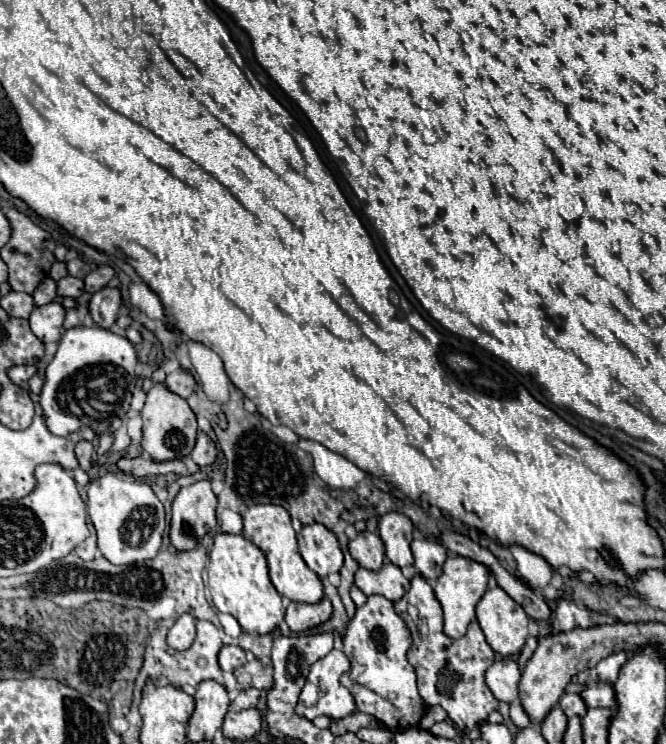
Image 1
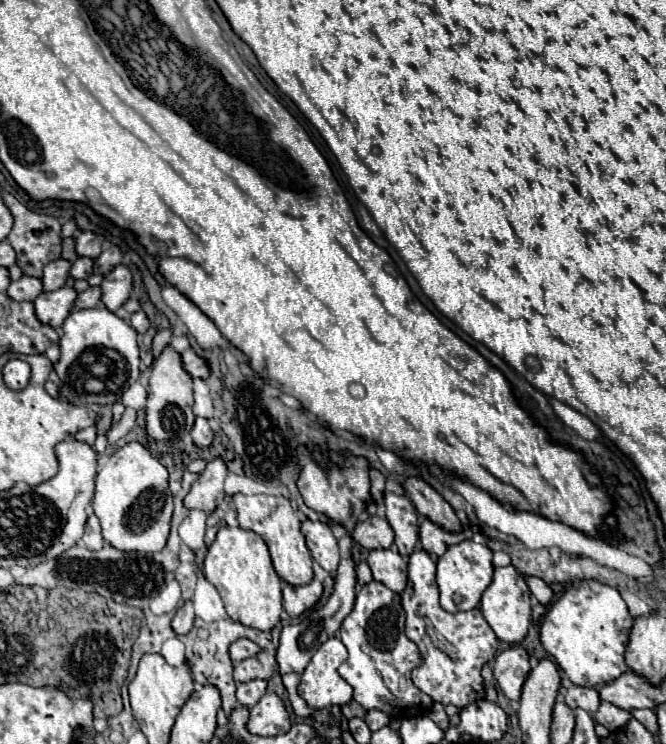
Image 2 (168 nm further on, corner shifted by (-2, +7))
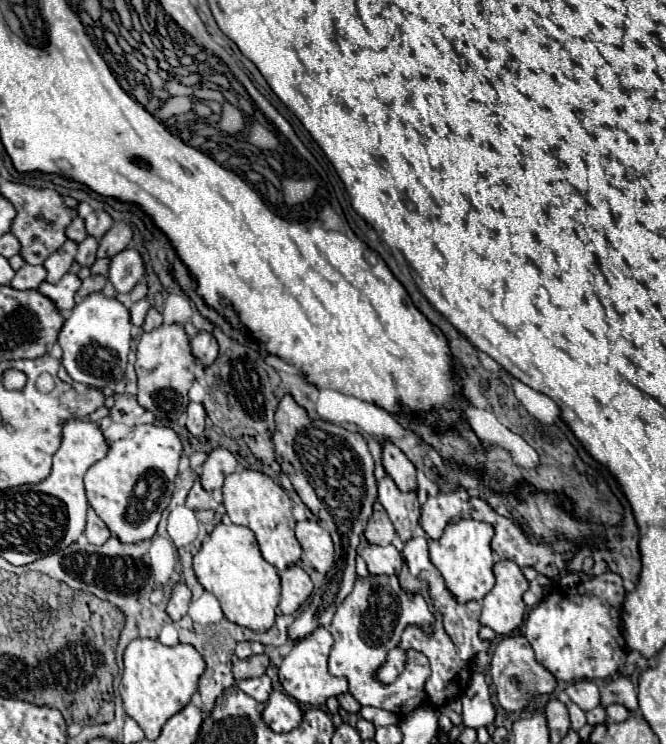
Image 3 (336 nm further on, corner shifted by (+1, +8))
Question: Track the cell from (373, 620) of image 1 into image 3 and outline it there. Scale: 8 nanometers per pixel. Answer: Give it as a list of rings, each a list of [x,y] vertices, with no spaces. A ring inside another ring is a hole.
[[[367,576],[357,578],[353,592],[339,606],[331,634],[335,638],[335,646],[329,658],[329,672],[333,676],[343,676],[349,682],[349,692],[361,706],[385,708],[397,716],[405,716],[411,710],[419,708],[425,702],[423,684],[429,678],[429,662],[423,654],[409,650],[405,670],[397,676],[395,682],[383,684],[377,682],[377,670],[387,662],[387,652],[399,646],[401,634],[409,624],[429,624],[433,620],[427,602],[421,594],[417,598],[409,598],[401,586],[397,576]]]

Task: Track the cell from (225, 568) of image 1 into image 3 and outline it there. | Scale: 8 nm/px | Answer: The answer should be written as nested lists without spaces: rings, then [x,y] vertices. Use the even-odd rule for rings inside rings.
[[[217,524],[209,534],[209,540],[203,542],[201,550],[193,558],[193,570],[199,584],[217,596],[223,614],[231,622],[255,632],[265,632],[275,624],[281,596],[279,574],[269,562],[263,560],[255,534],[249,528],[237,524]]]

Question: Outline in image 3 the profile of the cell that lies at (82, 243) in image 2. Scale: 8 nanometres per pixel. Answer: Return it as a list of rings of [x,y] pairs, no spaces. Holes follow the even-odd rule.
[[[91,212],[87,218],[85,218],[85,228],[87,228],[87,234],[93,236],[93,238],[101,238],[109,228],[113,226],[113,220],[107,212]]]

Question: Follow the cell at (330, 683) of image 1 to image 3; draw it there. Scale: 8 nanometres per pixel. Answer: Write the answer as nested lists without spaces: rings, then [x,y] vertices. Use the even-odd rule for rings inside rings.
[[[319,628],[319,630],[315,630],[315,634],[311,634],[311,638],[303,638],[303,642],[295,642],[291,646],[291,652],[283,658],[283,664],[279,666],[279,680],[289,696],[293,696],[295,700],[299,700],[303,704],[323,706],[327,702],[327,698],[347,692],[347,680],[335,678],[327,670],[327,662],[329,662],[333,644],[335,644],[335,640],[333,640],[331,632],[325,628]]]

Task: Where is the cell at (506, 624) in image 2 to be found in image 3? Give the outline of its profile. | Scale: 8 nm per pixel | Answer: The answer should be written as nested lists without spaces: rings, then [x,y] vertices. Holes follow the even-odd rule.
[[[511,560],[495,564],[495,586],[483,598],[481,624],[493,628],[501,636],[509,636],[523,624],[525,602],[523,592],[529,588],[519,566]]]

